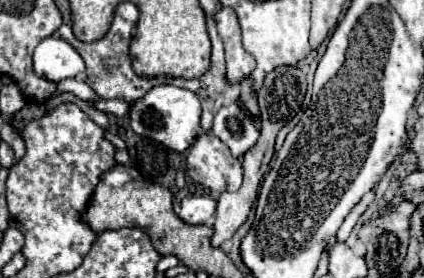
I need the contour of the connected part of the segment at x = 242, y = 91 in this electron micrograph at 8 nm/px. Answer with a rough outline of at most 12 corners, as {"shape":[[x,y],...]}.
{"shape":[[249,77],[239,83],[239,101],[253,119],[259,117]]}

